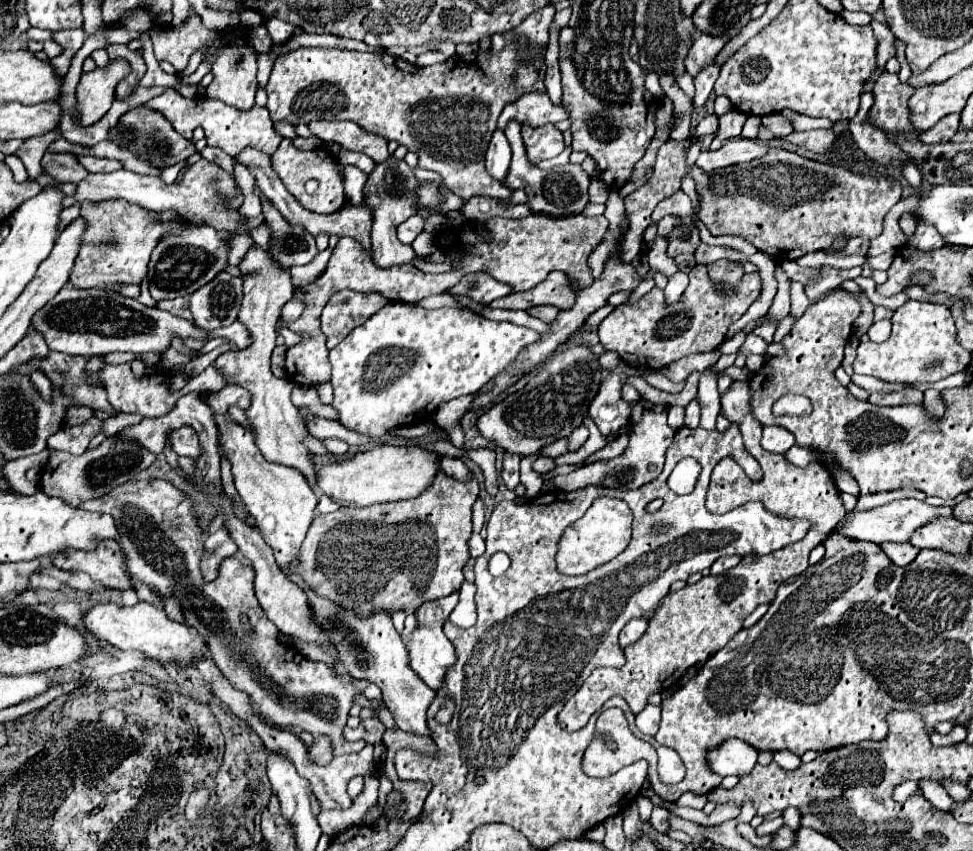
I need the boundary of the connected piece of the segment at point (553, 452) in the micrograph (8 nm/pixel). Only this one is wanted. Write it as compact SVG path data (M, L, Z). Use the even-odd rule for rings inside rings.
M567 438L559 439L557 442L549 444L547 448L543 448L543 454L545 454L545 456L553 456L553 458L557 458L557 456L561 456L561 454L565 454L565 452L567 452L567 445Z

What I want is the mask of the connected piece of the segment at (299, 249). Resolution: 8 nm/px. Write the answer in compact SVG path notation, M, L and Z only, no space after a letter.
M261 193L261 206L265 220L273 230L273 244L269 248L271 256L283 268L295 264L309 264L319 252L315 246L315 238L299 226L289 226L285 218L277 212L277 208L271 204L271 200L265 198L263 193Z

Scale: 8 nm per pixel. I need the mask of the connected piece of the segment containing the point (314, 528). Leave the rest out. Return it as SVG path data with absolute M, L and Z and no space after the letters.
M439 472L431 488L413 500L365 508L339 508L325 516L317 514L297 554L297 562L289 564L287 570L291 574L299 574L305 586L315 594L321 594L321 598L329 598L343 610L353 610L357 618L369 618L369 614L377 614L377 610L385 610L389 614L405 610L411 614L423 602L449 596L463 584L465 578L461 568L471 558L467 540L471 536L471 506L477 496L477 480L463 484Z

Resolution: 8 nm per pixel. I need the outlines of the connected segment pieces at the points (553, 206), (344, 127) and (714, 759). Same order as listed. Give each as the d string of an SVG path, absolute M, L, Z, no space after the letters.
M509 122L505 128L507 140L513 148L513 158L509 166L509 174L505 176L505 186L517 190L523 188L529 194L529 208L537 214L547 214L547 216L573 216L581 214L581 210L587 204L587 188L589 188L589 176L581 168L581 164L565 164L565 166L555 166L551 170L539 170L537 166L531 166L525 156L523 140L521 140L521 126L517 122Z
M319 120L319 122L311 122L309 128L323 142L337 140L345 150L363 152L369 158L373 158L375 162L383 162L383 160L391 158L389 152L387 152L387 140L381 138L381 136L365 132L355 122L327 122L327 120Z
M727 740L723 742L719 748L711 750L709 756L709 766L713 772L721 774L721 776L747 776L755 762L757 762L757 750L753 750L747 742L741 740Z

